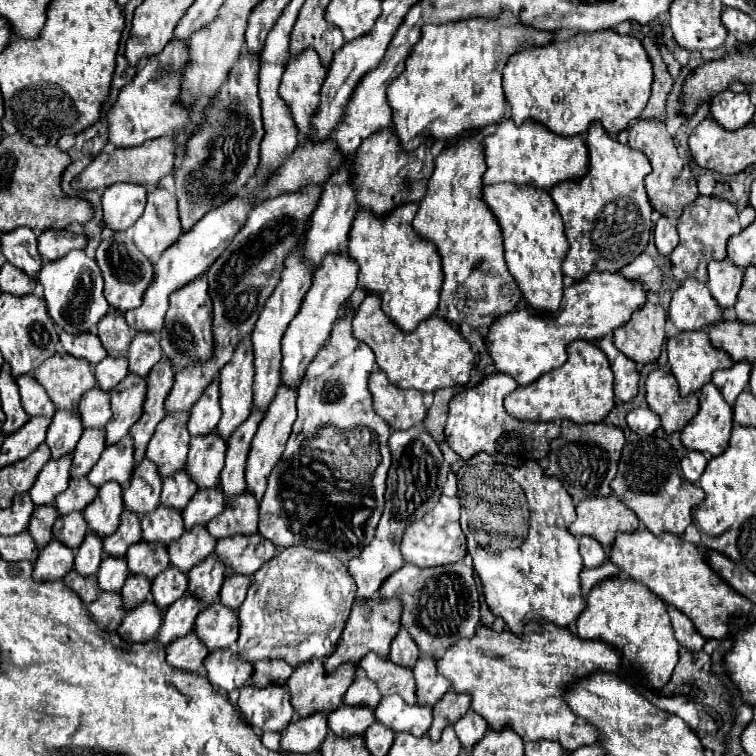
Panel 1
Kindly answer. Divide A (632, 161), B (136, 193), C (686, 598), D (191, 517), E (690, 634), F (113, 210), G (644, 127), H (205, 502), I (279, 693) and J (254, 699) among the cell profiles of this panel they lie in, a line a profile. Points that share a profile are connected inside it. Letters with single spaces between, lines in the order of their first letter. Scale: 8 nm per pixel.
A
B F
C
D H
E
G
I J

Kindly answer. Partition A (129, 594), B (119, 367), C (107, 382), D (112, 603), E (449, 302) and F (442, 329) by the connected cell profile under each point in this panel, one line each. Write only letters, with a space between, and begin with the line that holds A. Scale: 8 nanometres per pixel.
A
B C
D
E
F

